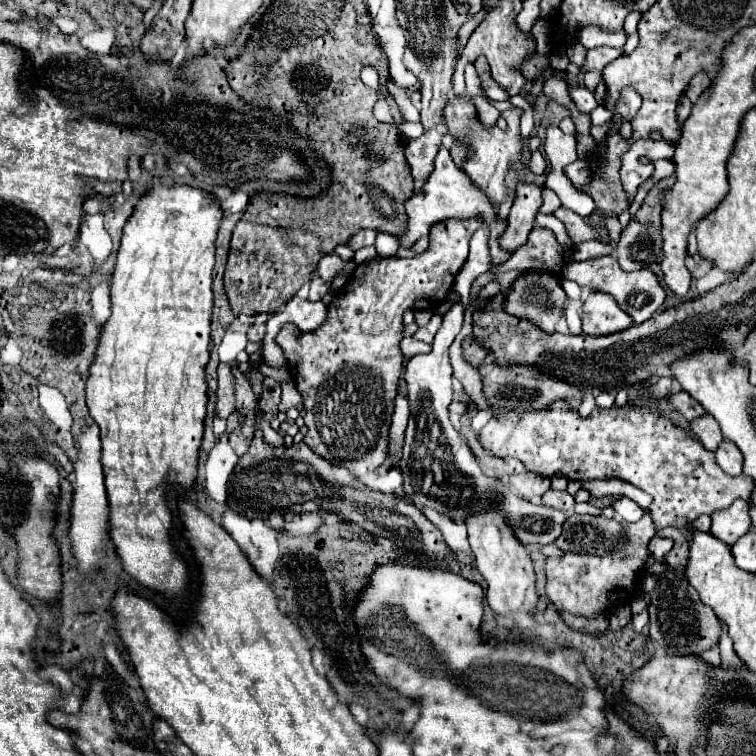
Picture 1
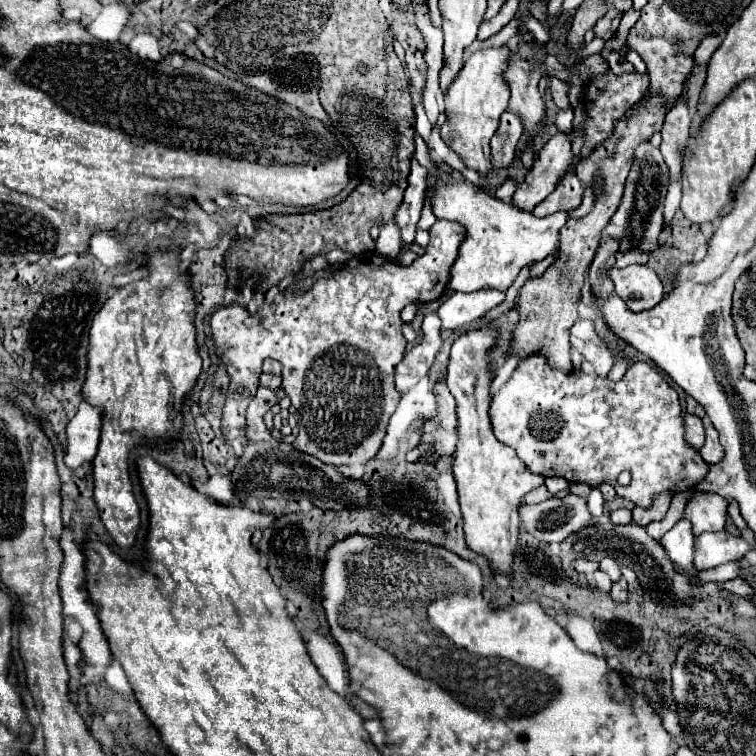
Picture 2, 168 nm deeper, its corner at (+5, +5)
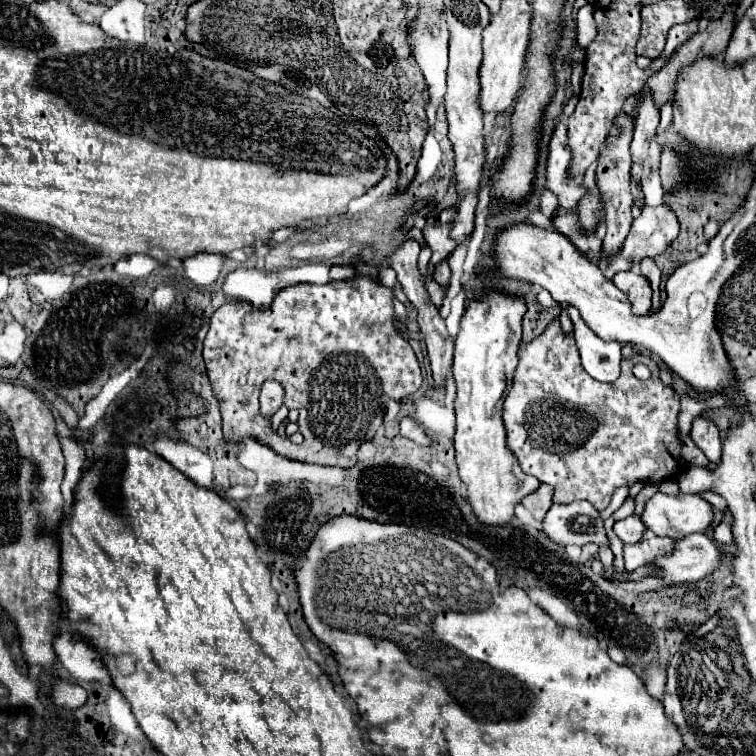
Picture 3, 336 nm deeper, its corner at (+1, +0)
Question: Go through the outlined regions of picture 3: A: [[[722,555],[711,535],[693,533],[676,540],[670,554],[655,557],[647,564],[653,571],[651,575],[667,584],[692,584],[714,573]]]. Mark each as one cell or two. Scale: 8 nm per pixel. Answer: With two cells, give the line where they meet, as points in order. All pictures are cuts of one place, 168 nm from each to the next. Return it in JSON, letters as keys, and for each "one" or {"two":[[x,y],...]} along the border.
{"A":"one"}

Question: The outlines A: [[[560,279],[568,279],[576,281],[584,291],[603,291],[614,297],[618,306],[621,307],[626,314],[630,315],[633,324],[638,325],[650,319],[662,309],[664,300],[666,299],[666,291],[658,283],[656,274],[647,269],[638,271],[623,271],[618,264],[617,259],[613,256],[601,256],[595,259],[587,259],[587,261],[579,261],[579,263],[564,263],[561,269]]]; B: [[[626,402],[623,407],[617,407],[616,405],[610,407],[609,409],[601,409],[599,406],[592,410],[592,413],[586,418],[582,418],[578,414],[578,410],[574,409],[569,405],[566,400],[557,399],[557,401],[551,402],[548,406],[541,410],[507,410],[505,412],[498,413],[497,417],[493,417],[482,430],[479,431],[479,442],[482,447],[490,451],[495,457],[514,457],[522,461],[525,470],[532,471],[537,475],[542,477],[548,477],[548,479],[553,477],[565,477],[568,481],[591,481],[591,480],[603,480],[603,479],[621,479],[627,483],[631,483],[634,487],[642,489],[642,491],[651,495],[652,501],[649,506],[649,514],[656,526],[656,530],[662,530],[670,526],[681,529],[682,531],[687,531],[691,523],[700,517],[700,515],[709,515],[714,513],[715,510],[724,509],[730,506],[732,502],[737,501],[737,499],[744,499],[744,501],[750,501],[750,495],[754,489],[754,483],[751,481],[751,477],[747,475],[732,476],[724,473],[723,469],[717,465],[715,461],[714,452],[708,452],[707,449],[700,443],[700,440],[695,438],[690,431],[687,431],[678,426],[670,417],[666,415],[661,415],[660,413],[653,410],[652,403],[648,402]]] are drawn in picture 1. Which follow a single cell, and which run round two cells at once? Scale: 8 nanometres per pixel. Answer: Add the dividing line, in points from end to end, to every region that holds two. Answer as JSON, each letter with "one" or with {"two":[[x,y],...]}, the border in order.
{"A":"one","B":"one"}

